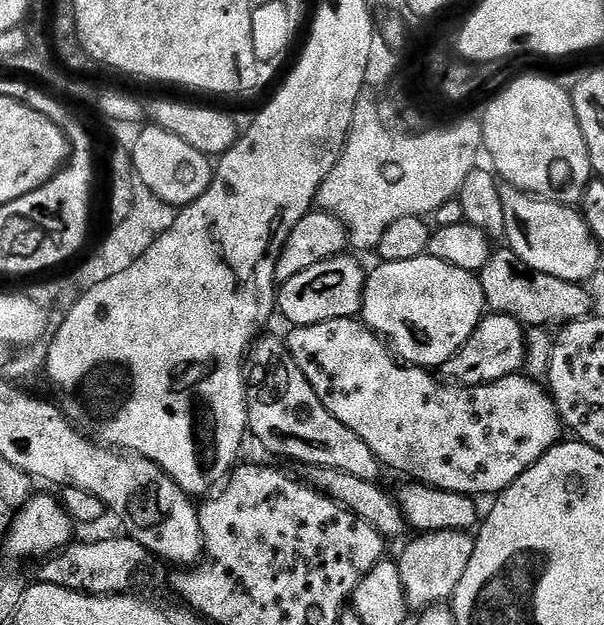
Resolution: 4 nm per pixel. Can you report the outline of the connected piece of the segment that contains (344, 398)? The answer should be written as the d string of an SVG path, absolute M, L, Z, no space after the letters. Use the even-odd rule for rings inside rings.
M359 318L334 320L333 322L325 322L324 324L309 326L308 328L295 328L291 330L288 336L285 336L285 343L287 349L291 352L291 357L297 362L301 374L305 374L309 386L313 386L317 398L321 398L321 402L329 410L329 414L333 414L333 418L337 418L342 424L349 426L349 430L353 430L353 434L361 437L365 442L365 446L369 446L369 450L373 450L373 454L379 459L380 464L388 469L396 468L397 471L404 472L407 475L404 477L421 484L427 484L430 488L449 490L450 492L465 494L472 498L491 495L491 497L494 497L496 494L504 492L525 469L534 466L560 439L561 421L558 412L555 410L555 401L552 400L550 391L538 379L532 378L530 375L516 374L506 376L500 380L493 381L491 384L482 384L476 388L452 386L447 382L438 384L431 377L434 375L428 369L400 366L396 357L389 351L388 345L380 337L376 336Z

